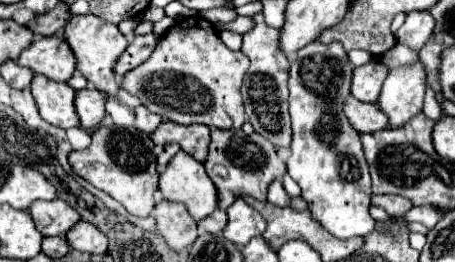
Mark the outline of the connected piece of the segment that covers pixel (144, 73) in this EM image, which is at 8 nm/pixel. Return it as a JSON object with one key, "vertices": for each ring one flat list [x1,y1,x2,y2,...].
{"vertices":[[192,16,176,22,162,34,152,56,124,74,124,90,138,96,148,110,162,114,164,120,238,130,246,122,240,86,248,64,240,50,224,46,208,20]]}

